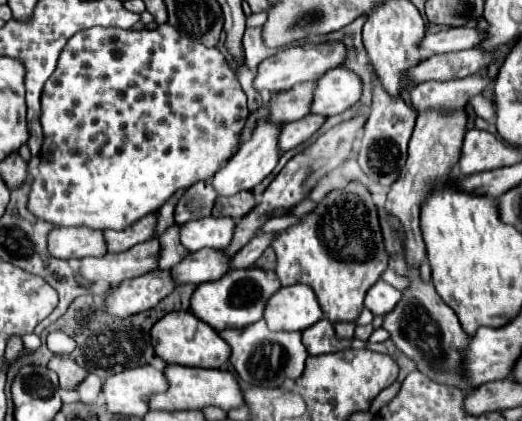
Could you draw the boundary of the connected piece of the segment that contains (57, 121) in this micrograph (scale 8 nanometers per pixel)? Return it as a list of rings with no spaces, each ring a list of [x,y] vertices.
[[[162,24],[154,30],[124,30],[124,28],[102,28],[94,26],[88,30],[78,32],[74,38],[70,38],[68,46],[62,50],[58,66],[52,74],[52,78],[46,82],[42,92],[42,132],[44,132],[44,144],[40,152],[40,166],[38,176],[32,182],[30,196],[28,196],[28,210],[54,226],[86,226],[92,230],[124,230],[138,218],[156,212],[176,190],[188,188],[200,180],[210,180],[224,162],[228,162],[230,156],[238,150],[240,144],[240,130],[244,128],[244,122],[248,118],[246,108],[246,94],[240,88],[240,82],[232,68],[228,66],[228,60],[216,50],[206,48],[204,44],[196,42],[194,38],[182,36],[178,30],[174,30],[170,24]]]

